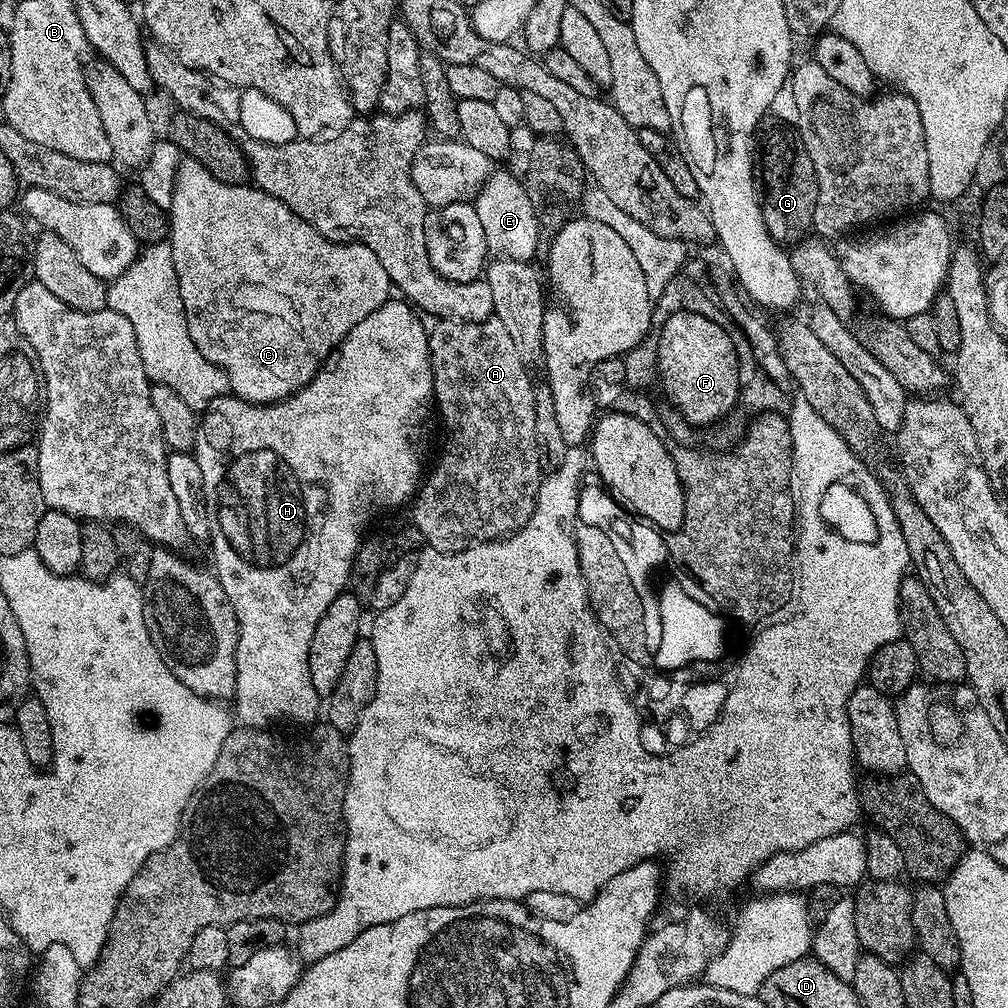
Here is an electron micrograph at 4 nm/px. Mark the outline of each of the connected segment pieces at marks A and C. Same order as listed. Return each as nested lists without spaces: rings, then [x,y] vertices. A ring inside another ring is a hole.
[[[489,318],[482,322],[462,322],[461,320],[437,319],[436,325],[431,325],[428,334],[428,357],[432,367],[432,394],[434,397],[435,411],[440,411],[440,420],[444,423],[444,445],[440,448],[440,457],[432,468],[432,473],[423,477],[418,489],[418,495],[411,501],[412,508],[411,523],[422,530],[422,538],[427,547],[439,552],[460,552],[472,544],[488,544],[492,540],[502,540],[517,532],[522,526],[530,522],[536,505],[536,492],[540,489],[542,469],[538,462],[538,446],[534,442],[534,380],[528,377],[529,369],[518,358],[518,350],[510,339],[510,334],[502,322],[495,318]]]
[[[191,158],[181,159],[176,171],[176,185],[170,209],[170,243],[174,254],[174,270],[178,274],[178,290],[186,314],[186,326],[190,330],[190,338],[194,338],[194,346],[202,350],[202,358],[214,362],[214,366],[223,370],[231,395],[240,396],[252,404],[277,404],[279,400],[285,400],[300,388],[306,387],[341,338],[351,328],[358,326],[358,322],[362,322],[366,314],[374,314],[378,306],[390,299],[388,275],[386,270],[382,270],[382,262],[378,262],[374,250],[357,243],[336,244],[327,240],[278,198],[255,186],[224,184],[214,178],[214,174],[206,170],[206,166]]]

